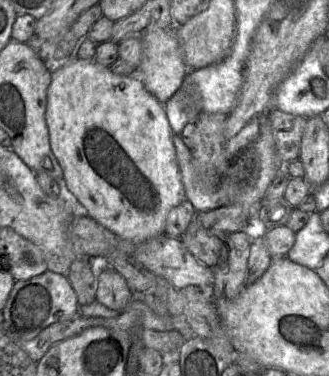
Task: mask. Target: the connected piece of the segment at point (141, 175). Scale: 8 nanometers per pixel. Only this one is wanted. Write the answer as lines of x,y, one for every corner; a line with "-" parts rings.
74,59
51,73
45,119
49,131
50,147
62,168
65,185
80,204
80,209
85,215
93,218
123,241
133,245
141,244
164,233
167,214
186,199
185,190
172,141
173,132
164,106
145,88
137,74
130,77
120,76
112,73
108,67
97,63
95,60

